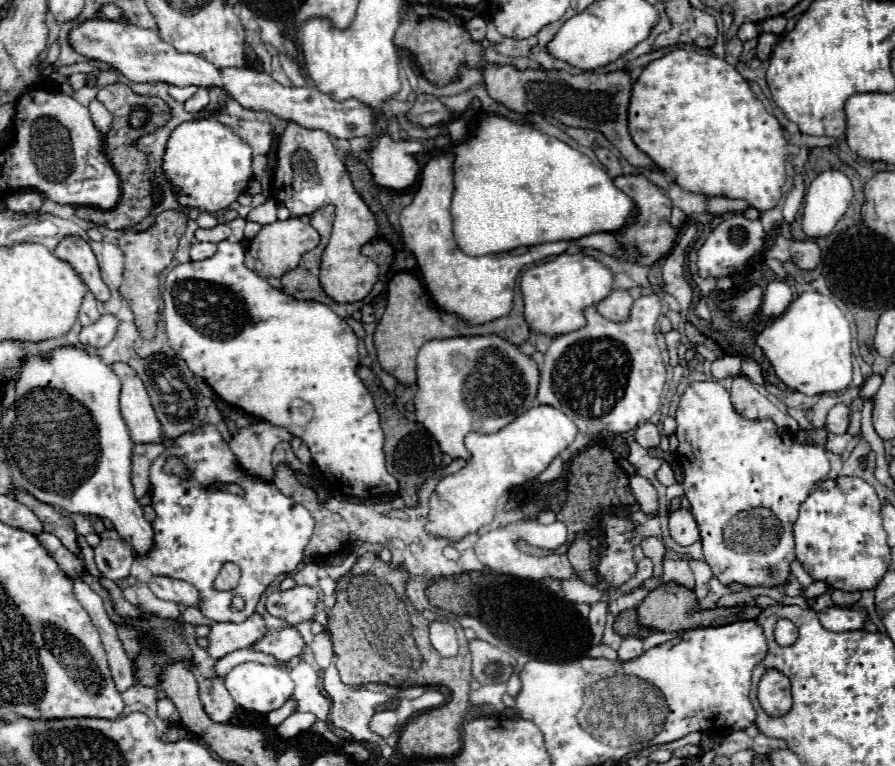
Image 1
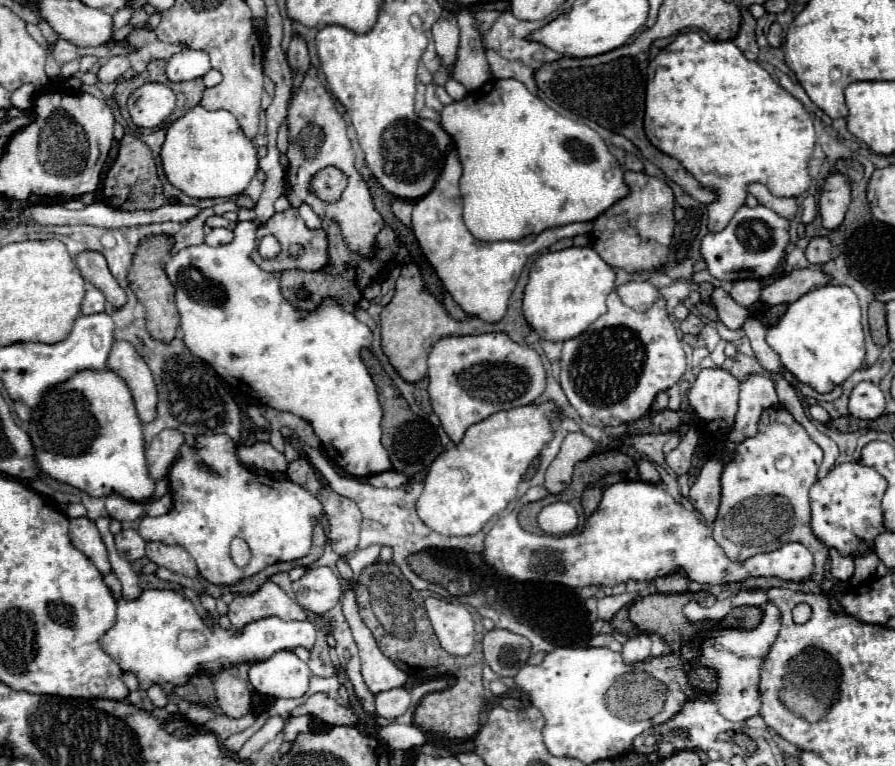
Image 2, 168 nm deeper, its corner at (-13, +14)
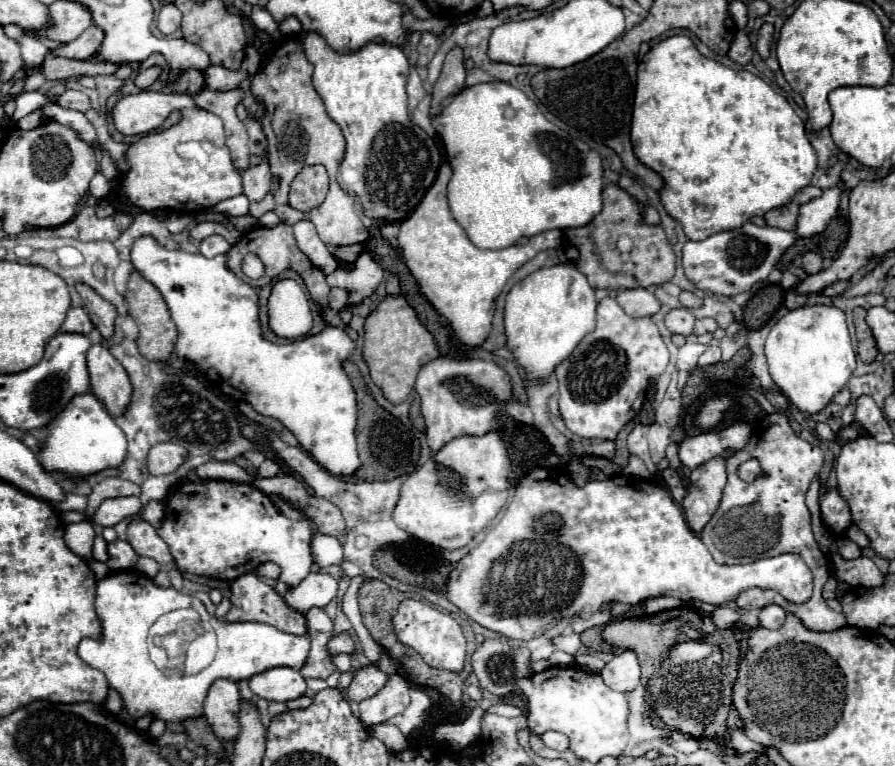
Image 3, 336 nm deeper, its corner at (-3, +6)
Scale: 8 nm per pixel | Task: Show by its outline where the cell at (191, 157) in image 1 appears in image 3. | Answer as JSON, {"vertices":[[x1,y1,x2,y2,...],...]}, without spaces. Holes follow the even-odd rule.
{"vertices":[[191,108,191,112,185,112,177,126,155,134,145,134,135,144,129,144,125,158,129,170,121,182,123,194,133,206,147,212,167,208,167,200,177,200,183,204,193,202,201,208,211,208,243,192,241,174,233,168,225,146,223,122,219,116,203,108]]}

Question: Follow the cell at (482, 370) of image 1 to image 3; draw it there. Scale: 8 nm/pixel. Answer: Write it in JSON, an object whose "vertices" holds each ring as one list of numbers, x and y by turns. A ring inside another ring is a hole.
{"vertices":[[439,356,419,370,415,390,421,398,421,414,427,424,427,444,435,454,457,436,483,436,491,432,497,424,497,412,501,412,511,398,511,380,495,362]]}

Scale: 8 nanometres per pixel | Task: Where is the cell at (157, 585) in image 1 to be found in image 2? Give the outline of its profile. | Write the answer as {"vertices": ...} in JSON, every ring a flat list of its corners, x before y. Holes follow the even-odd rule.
{"vertices":[[149,542,147,544,147,558,151,562,155,562,157,566,163,566,163,568,175,572,175,574,183,574,183,576,189,576,189,578,199,576,195,560,181,546,167,546,167,544]]}

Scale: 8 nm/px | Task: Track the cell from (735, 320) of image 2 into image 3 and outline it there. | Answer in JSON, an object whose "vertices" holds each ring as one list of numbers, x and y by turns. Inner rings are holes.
{"vertices":[[681,292,681,294,679,294,679,302,681,302,685,308,699,308,699,306,703,304,703,300,701,300,697,294,693,294,693,292]]}

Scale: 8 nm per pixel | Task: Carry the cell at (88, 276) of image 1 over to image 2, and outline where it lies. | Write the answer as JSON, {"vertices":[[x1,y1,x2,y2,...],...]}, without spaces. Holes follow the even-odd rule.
{"vertices":[[85,250,85,252,75,256,75,264,81,270,83,278,87,282,95,284,115,308,119,308,119,306,123,306,127,302,125,290,119,286,119,282,111,274,111,270,107,266,107,260,105,260,105,256,101,252]]}

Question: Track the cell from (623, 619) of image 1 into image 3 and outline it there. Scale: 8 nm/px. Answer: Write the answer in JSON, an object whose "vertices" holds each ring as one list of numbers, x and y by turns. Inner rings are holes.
{"vertices":[[597,626,597,628,589,628,589,630,585,630,585,632,581,634,581,644,583,644,585,648,589,648,589,650,597,650,597,652,609,648,609,646,603,644,603,640,601,640,601,628,599,628,599,626]]}

